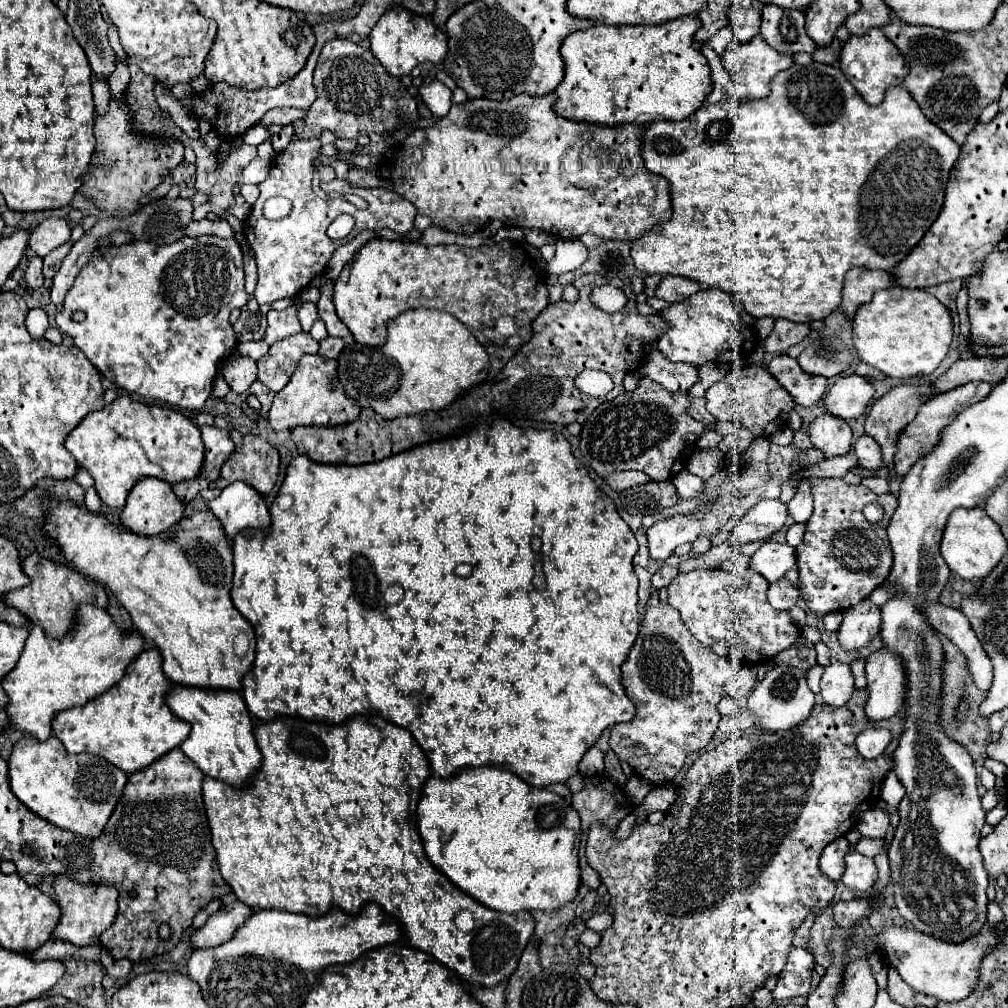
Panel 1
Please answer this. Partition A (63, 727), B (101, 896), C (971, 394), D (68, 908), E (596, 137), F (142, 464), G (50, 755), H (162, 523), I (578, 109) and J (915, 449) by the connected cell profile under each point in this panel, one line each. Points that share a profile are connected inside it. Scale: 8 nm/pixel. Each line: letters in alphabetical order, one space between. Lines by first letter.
A
B D
C J
E
F
G
H
I

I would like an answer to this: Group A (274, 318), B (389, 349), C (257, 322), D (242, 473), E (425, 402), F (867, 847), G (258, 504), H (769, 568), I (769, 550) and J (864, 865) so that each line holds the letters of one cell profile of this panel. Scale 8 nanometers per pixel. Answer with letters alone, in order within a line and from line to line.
A
B E
C
D
F
G
H I
J

